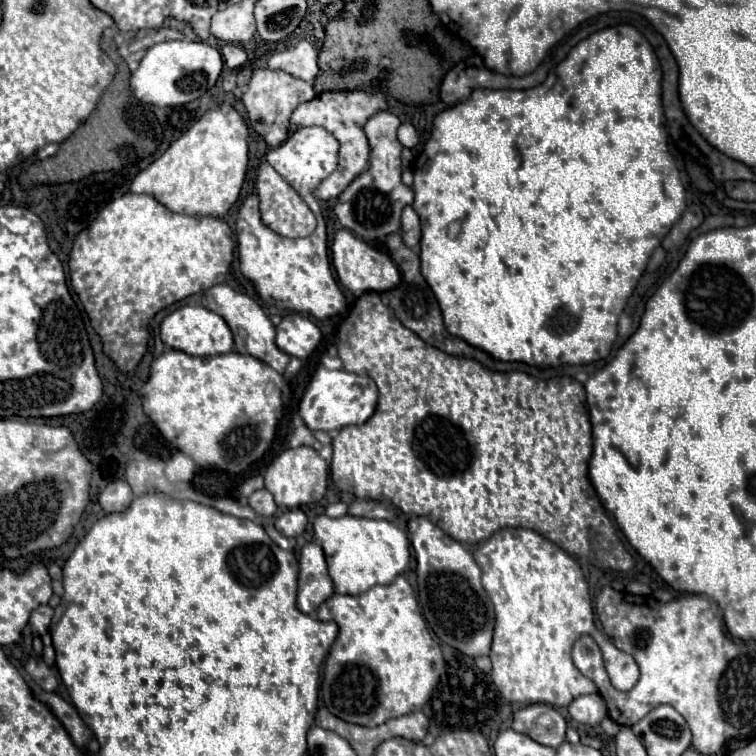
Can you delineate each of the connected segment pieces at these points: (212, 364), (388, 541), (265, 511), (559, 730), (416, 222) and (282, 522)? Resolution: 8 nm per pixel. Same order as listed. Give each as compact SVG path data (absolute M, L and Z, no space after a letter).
M166 349L152 361L150 377L140 389L140 399L144 413L158 427L162 437L182 453L192 457L198 467L216 467L226 473L240 473L256 463L268 451L274 439L276 425L282 413L280 379L280 373L252 355L240 355L232 351L214 357L192 357L176 349Z
M324 513L314 519L314 535L320 541L330 577L338 593L360 595L374 585L390 585L410 565L410 543L402 529L390 521L344 515L332 519Z
M260 489L260 491L254 491L250 497L248 497L248 505L254 509L254 513L258 517L272 517L276 513L276 503L274 503L274 497L272 493L268 493L268 489Z
M528 705L526 709L516 711L512 729L554 749L566 739L564 717L548 705Z
M406 207L402 213L402 239L408 247L414 247L420 243L420 219L412 207Z
M290 509L286 513L282 513L278 519L276 519L276 529L284 535L284 537L298 537L304 533L306 529L306 515L304 511L300 509Z

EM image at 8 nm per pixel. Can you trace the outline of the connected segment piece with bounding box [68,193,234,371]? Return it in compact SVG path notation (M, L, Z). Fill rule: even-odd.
M126 193L106 205L96 221L84 229L70 253L70 279L72 287L84 303L84 309L92 321L92 327L104 341L104 353L114 359L122 371L132 371L146 353L148 345L148 321L164 307L224 283L230 263L234 259L232 229L218 217L194 217L174 213L152 195Z

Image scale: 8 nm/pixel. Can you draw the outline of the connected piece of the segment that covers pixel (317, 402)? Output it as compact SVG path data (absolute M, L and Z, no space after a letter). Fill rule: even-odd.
M320 367L314 373L310 385L306 387L298 413L310 431L334 431L346 425L362 425L372 417L376 403L378 403L378 387L368 375L356 375L344 369L328 371Z

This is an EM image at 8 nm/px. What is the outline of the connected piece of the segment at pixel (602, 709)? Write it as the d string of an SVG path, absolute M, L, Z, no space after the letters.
M592 693L592 695L576 697L568 705L568 713L578 723L596 725L608 715L608 709L606 709L606 701L600 697L600 693Z

